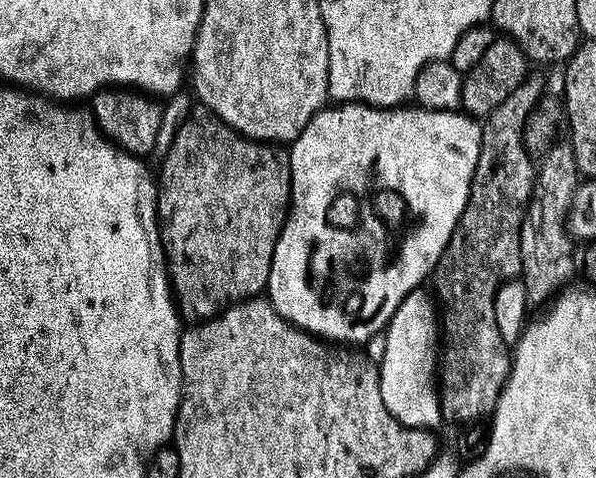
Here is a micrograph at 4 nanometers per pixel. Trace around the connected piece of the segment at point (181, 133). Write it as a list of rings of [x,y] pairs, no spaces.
[[[198,104],[180,124],[176,136],[172,136],[172,148],[160,160],[162,171],[156,174],[158,188],[158,236],[162,240],[162,252],[166,257],[166,273],[170,279],[170,288],[178,307],[179,315],[186,320],[205,320],[243,302],[259,297],[266,290],[268,276],[272,272],[272,252],[276,252],[276,240],[286,226],[286,216],[290,212],[290,156],[281,145],[258,142],[254,138],[245,138],[224,120],[220,120],[207,106]]]

